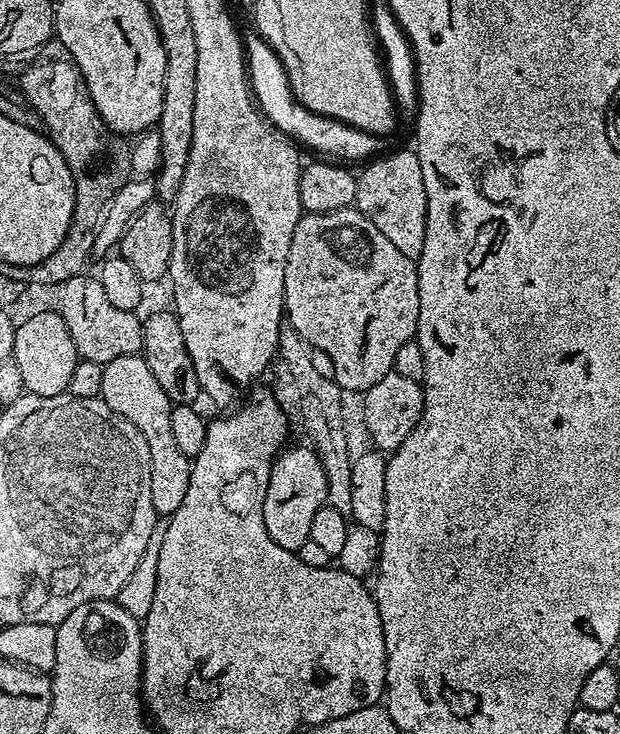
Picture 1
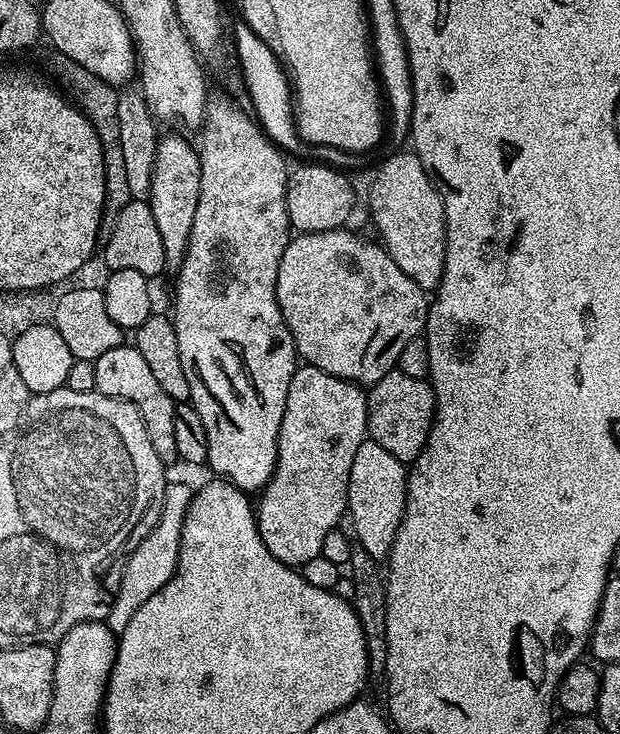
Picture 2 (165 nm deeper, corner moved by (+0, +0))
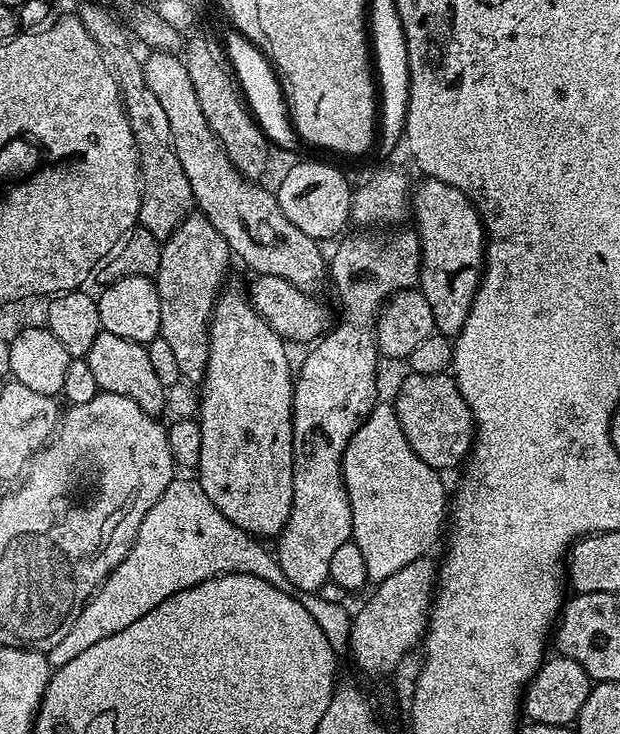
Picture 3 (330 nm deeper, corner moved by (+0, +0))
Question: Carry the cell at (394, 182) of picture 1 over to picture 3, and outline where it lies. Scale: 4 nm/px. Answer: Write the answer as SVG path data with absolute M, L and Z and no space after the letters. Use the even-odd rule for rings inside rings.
M431 178L421 181L410 192L410 216L413 221L416 219L414 231L420 238L418 291L430 302L430 310L434 310L436 332L455 338L466 322L466 314L480 285L486 243L484 223L480 221L476 205L462 190Z

